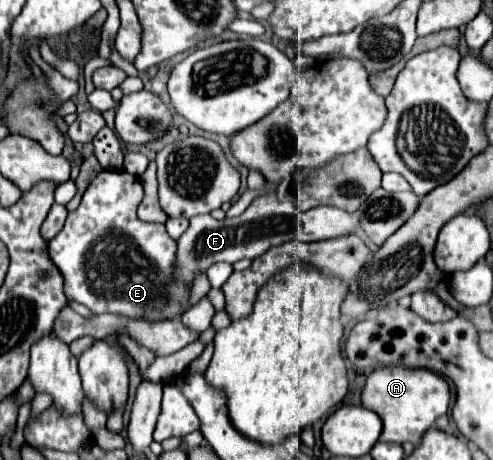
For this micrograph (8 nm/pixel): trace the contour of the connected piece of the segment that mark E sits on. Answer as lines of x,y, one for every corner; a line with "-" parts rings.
101,171
91,185
87,187
87,191
83,193
81,205
77,207
77,211
69,213
65,227
61,229
61,233
57,237
53,237
49,241
49,257
53,259
53,263
61,269
63,277
65,277
65,293
69,299
83,303
85,307
89,307
93,313
121,313
121,315
129,315
131,319
151,319
151,321
165,321
165,319
173,319
177,315
173,315
173,311
177,311
177,299
181,299
181,291
177,291
177,287
173,287
173,251
177,251
175,241
167,235
165,225
157,225
157,223
143,223
137,217
137,207
141,203
141,193
143,193
143,185
139,183
139,177
129,175
127,171

